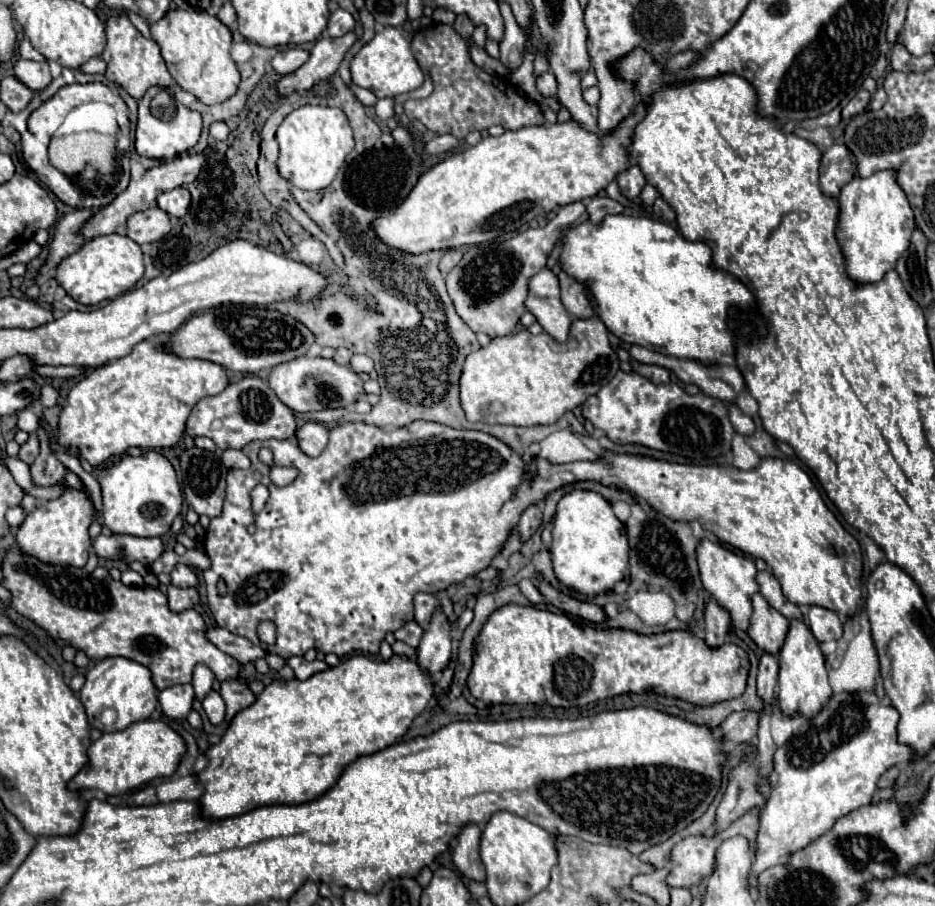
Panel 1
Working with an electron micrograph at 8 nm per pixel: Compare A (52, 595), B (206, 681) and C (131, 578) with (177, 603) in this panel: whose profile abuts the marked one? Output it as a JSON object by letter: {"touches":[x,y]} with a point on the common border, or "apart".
{"A":{"touches":[175,610]},"B":"apart","C":"apart"}

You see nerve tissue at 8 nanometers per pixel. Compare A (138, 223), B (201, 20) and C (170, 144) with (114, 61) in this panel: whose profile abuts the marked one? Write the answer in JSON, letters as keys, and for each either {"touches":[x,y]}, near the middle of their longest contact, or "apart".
{"A":"apart","B":{"touches":[163,59]},"C":{"touches":[149,88]}}

